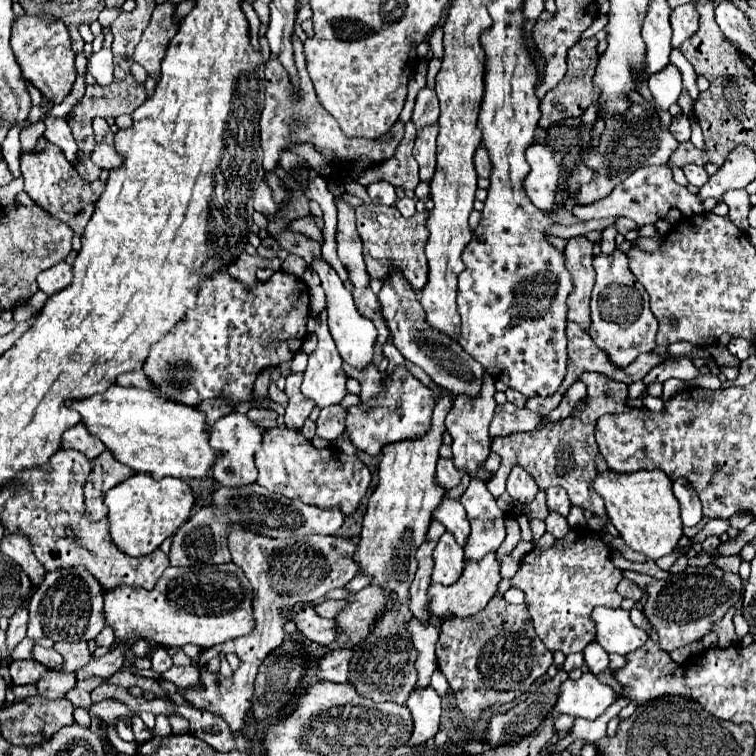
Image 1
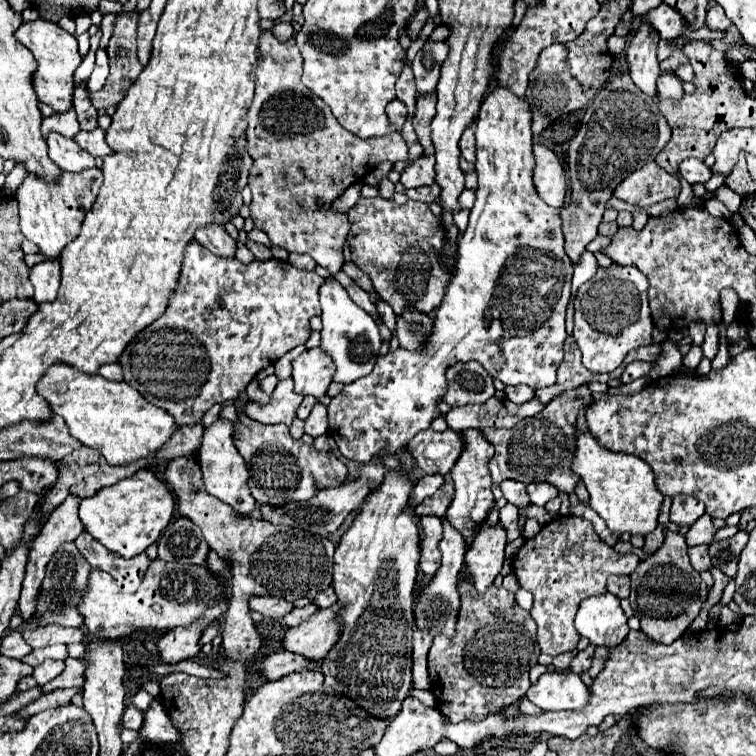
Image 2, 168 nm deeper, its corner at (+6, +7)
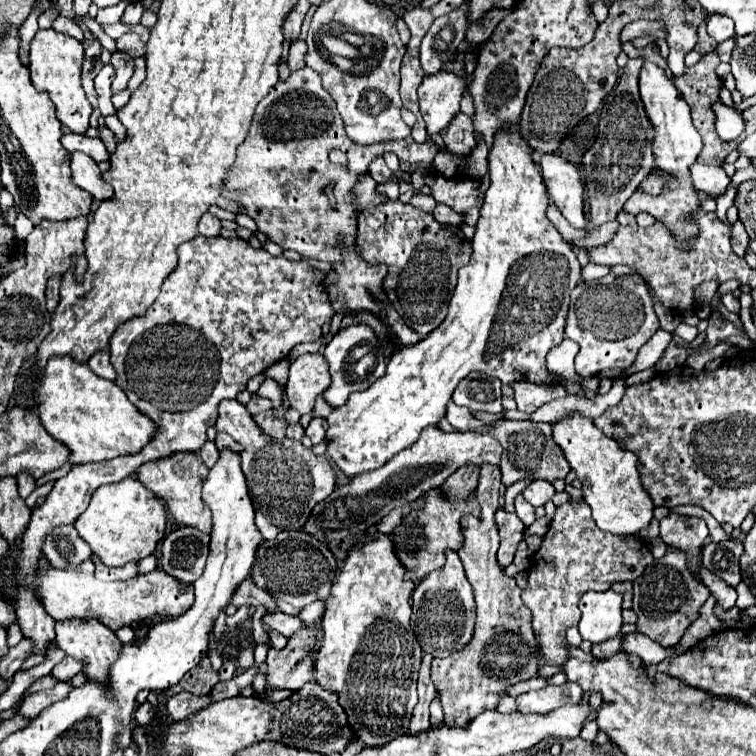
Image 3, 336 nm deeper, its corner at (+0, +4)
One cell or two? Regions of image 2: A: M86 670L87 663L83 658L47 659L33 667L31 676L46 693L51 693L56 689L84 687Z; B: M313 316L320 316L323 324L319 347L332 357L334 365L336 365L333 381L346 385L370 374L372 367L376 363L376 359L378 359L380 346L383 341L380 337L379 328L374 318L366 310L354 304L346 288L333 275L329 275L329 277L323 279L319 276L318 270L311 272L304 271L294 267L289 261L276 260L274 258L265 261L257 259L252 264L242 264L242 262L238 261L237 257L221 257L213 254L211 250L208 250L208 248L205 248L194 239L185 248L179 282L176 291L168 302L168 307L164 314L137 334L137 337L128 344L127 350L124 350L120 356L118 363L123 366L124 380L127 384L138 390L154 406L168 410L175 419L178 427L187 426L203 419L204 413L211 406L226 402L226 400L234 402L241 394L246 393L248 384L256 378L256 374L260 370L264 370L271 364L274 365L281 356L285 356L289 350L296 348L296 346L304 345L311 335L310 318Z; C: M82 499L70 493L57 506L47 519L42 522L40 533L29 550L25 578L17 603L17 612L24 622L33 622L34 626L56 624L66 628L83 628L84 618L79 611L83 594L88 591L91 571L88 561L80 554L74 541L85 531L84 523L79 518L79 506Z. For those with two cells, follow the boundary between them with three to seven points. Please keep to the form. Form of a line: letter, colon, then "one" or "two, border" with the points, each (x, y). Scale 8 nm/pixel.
A: two, border (65, 661), (60, 673), (41, 687)
B: two, border (323, 279), (318, 289), (318, 303), (321, 316)
C: two, border (73, 542), (64, 543), (45, 565), (32, 620)

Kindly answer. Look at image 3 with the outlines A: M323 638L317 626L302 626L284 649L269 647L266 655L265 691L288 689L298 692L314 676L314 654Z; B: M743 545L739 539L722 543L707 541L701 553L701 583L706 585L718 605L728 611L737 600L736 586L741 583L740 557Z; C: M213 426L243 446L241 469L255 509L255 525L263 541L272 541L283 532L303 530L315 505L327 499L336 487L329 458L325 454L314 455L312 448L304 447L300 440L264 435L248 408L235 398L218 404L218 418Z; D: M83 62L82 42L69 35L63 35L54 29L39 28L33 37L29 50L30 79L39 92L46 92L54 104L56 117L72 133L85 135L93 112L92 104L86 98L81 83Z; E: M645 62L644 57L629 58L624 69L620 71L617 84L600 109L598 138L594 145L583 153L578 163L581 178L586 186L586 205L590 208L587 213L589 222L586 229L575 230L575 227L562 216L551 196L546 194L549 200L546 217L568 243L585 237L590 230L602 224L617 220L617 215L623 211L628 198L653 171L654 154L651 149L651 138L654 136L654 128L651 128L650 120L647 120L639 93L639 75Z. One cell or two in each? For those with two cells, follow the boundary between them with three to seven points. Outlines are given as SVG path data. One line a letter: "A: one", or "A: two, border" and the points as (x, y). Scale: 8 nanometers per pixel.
A: one
B: two, border (701, 566), (704, 566), (735, 587)
C: one
D: one
E: one

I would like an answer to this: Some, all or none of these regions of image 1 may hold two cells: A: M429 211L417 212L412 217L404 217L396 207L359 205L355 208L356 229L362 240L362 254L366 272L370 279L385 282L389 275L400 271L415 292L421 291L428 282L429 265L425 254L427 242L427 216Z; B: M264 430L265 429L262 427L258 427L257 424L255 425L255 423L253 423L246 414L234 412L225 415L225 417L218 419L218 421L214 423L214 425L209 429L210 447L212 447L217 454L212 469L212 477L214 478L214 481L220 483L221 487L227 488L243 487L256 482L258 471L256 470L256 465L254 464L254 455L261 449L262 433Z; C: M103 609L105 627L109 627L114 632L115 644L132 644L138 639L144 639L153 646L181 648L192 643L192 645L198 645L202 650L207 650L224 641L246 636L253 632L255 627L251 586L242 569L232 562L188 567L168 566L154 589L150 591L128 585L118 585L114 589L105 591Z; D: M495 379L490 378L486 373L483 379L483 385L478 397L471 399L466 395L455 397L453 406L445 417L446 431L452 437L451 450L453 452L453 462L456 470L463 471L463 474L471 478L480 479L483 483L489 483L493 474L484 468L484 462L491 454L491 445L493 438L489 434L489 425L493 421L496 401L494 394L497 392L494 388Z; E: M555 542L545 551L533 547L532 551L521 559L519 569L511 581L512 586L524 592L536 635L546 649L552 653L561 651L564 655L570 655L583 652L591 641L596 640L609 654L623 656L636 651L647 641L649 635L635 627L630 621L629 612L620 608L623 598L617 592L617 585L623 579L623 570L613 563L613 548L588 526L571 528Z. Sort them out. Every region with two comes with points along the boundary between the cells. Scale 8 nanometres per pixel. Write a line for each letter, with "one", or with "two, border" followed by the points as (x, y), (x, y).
A: one
B: one
C: one
D: one
E: two, border (619, 608), (599, 605), (591, 611), (589, 618), (594, 627), (595, 639)

